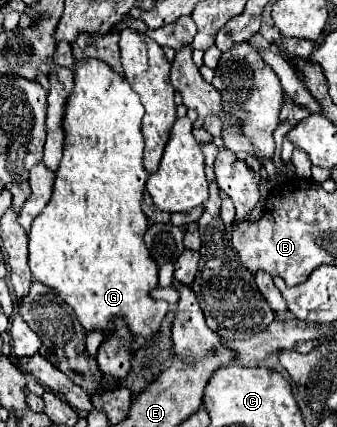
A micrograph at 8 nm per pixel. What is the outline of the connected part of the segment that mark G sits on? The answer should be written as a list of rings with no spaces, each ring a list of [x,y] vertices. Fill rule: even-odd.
[[[89,58],[75,68],[75,90],[69,96],[63,120],[65,150],[55,174],[53,196],[45,210],[33,220],[29,232],[29,266],[33,280],[53,288],[55,294],[75,310],[85,332],[113,332],[113,320],[121,318],[135,338],[149,340],[159,332],[169,304],[149,294],[159,286],[159,266],[151,260],[143,242],[149,222],[141,210],[141,202],[149,174],[145,174],[143,168],[141,118],[143,106],[137,94],[127,86],[125,78],[105,66],[105,62]]]

